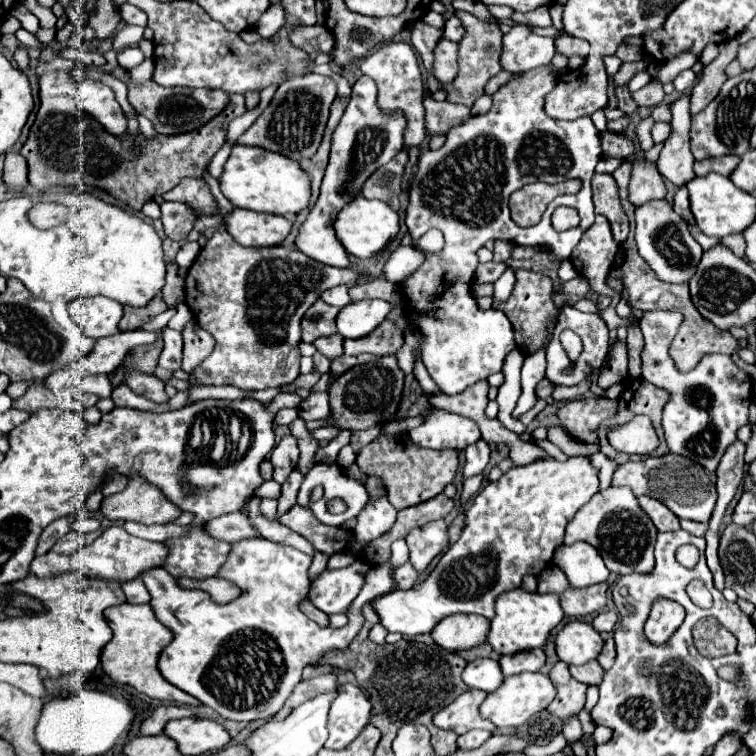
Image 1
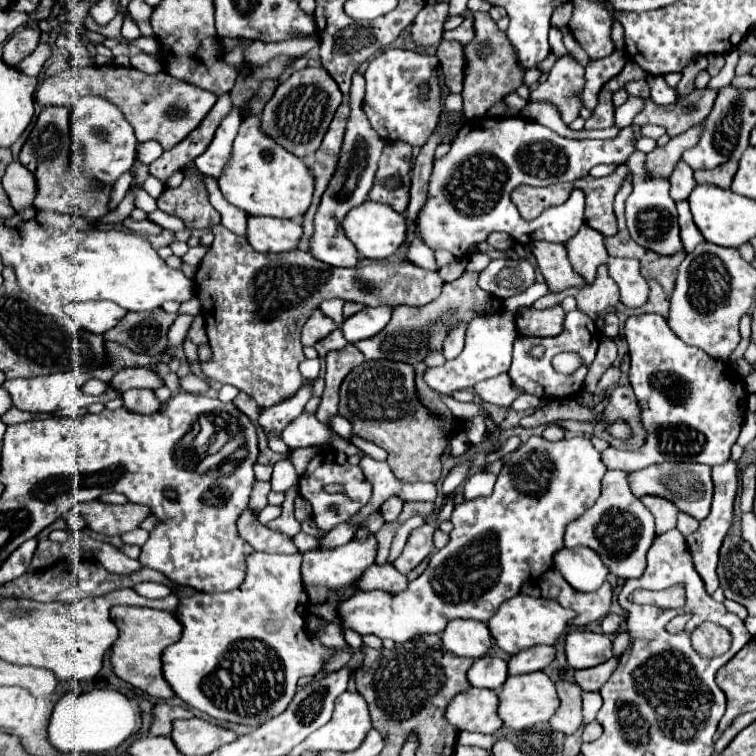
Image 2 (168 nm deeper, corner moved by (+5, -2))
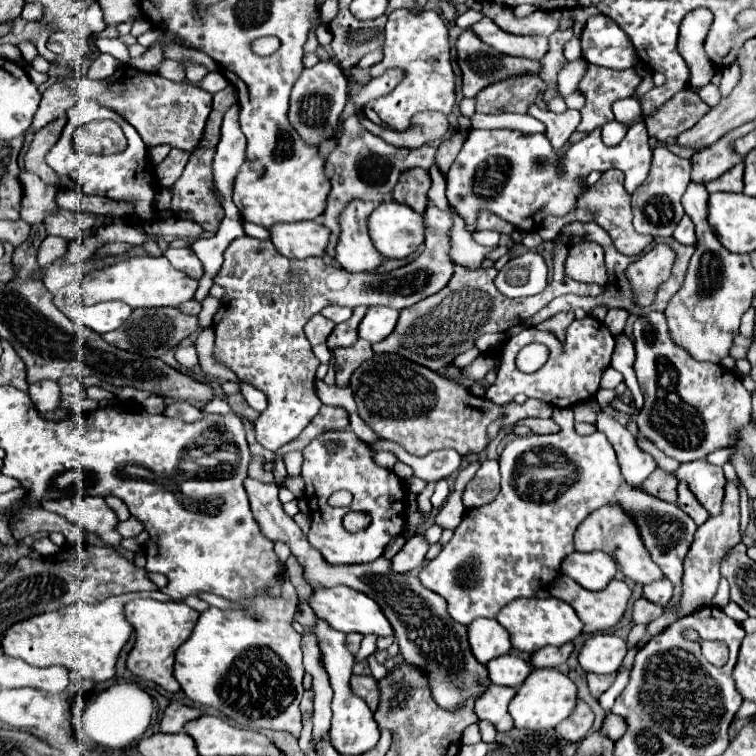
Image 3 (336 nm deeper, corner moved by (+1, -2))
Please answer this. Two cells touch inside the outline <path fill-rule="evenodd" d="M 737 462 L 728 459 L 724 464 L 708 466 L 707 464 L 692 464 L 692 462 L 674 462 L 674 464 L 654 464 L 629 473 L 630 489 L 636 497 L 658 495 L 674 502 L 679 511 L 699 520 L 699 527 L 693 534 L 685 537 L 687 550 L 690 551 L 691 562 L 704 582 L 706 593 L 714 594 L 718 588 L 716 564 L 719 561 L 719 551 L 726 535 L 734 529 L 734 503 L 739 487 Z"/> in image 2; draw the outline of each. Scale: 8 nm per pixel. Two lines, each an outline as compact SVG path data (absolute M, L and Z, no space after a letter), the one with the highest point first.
M728 459L724 464L711 467L711 478L713 480L713 500L711 503L710 514L705 520L699 521L699 527L693 534L685 537L687 550L690 551L691 562L694 569L698 572L701 580L704 582L706 593L714 594L718 588L718 576L716 576L716 564L719 561L719 551L726 535L731 534L734 529L734 503L736 499L736 491L739 487L739 478L737 475L737 462Z
M674 462L674 464L654 464L629 473L630 489L636 497L645 495L658 495L674 502L679 511L705 520L710 514L713 500L713 480L711 466L707 464L692 464L692 462Z

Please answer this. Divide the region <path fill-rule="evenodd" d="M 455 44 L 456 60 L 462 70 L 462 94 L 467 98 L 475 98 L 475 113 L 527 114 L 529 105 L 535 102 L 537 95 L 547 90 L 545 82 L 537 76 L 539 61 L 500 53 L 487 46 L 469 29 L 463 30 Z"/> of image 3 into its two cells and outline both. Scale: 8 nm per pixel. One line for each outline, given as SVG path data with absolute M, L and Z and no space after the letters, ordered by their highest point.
M469 29L463 30L455 44L456 60L458 60L458 66L462 70L462 94L467 98L475 98L478 92L489 84L524 73L537 73L540 68L539 61L506 55L490 48Z
M524 73L482 88L475 96L475 113L500 115L503 113L527 114L529 105L547 85L537 73Z

